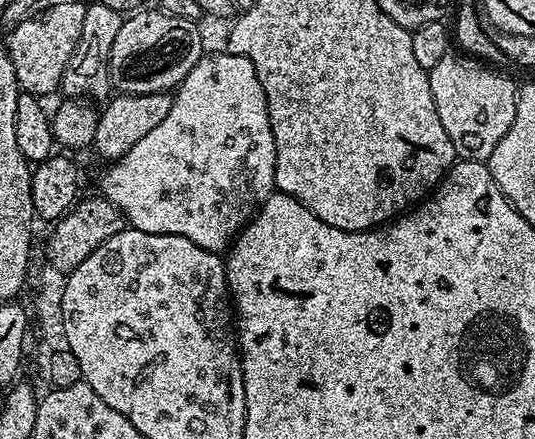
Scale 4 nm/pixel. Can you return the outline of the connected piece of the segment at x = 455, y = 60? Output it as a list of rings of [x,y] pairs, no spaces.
[[[448,52],[429,71],[437,116],[445,132],[449,132],[456,155],[468,162],[486,162],[515,119],[519,103],[517,86],[495,70],[498,69],[484,64],[478,58],[462,52]]]

